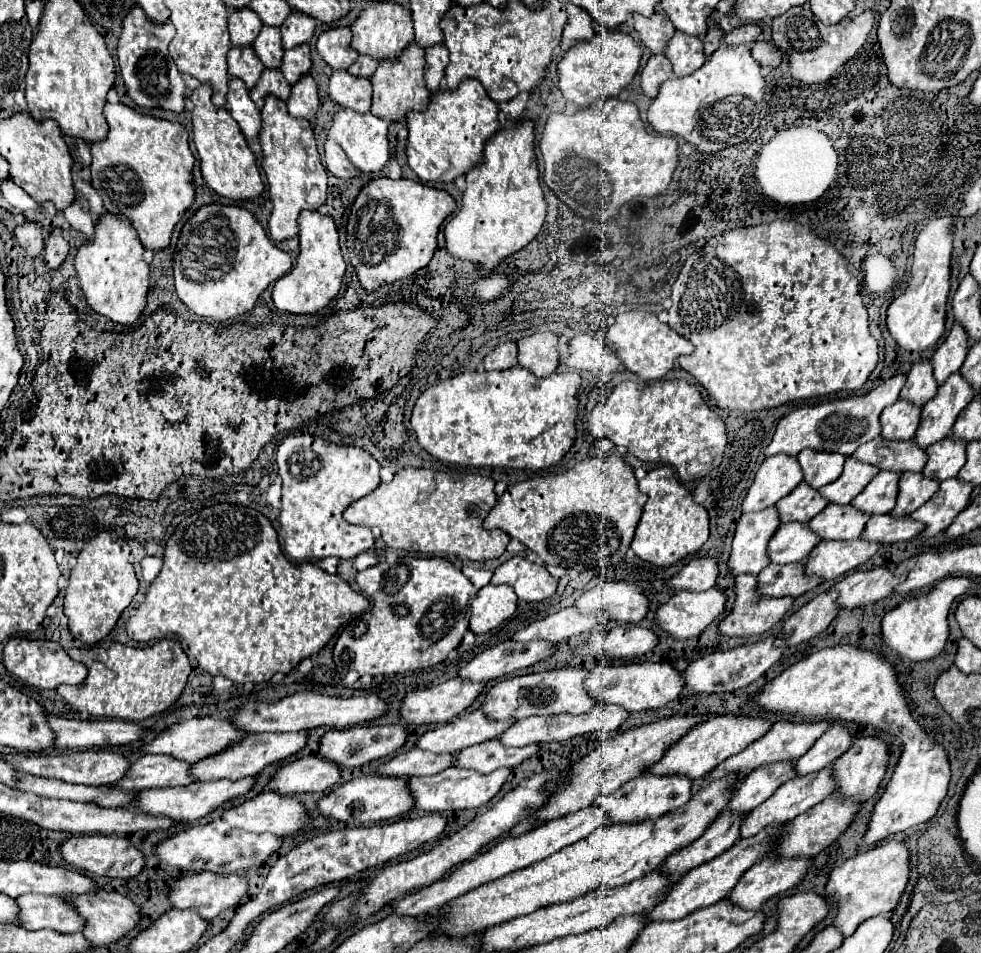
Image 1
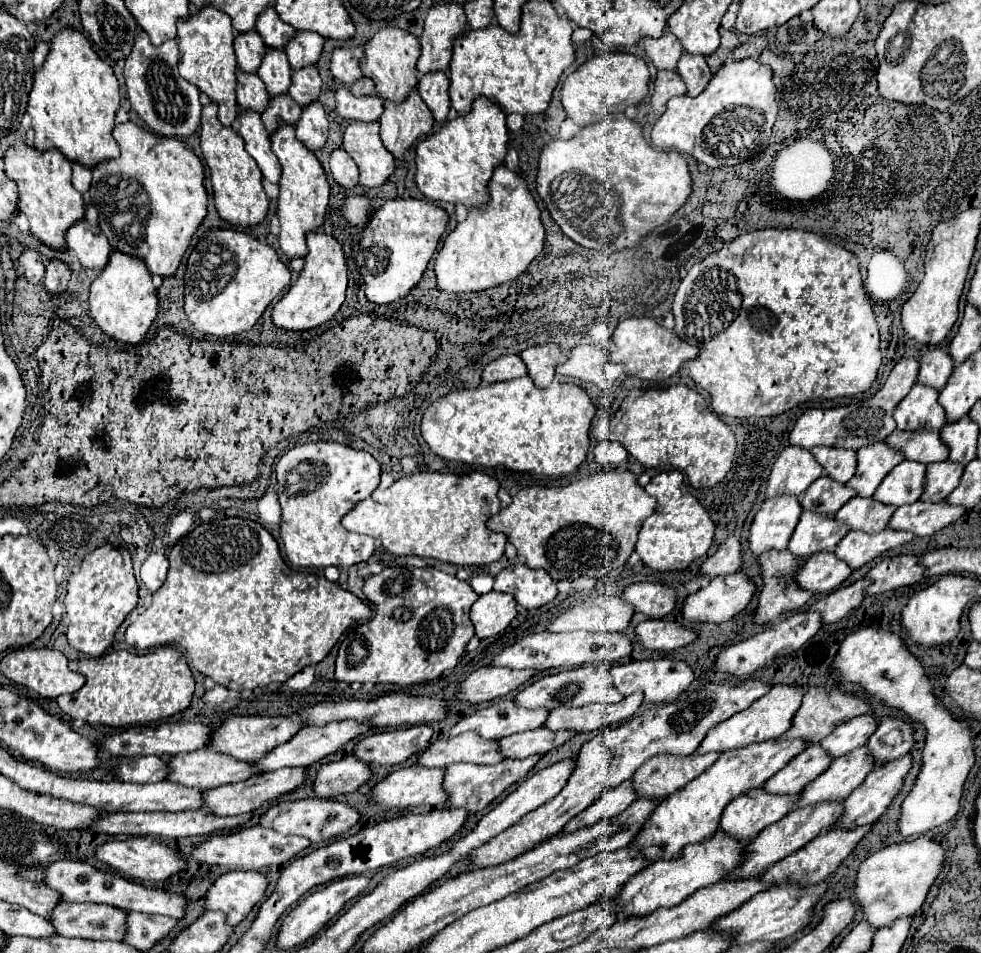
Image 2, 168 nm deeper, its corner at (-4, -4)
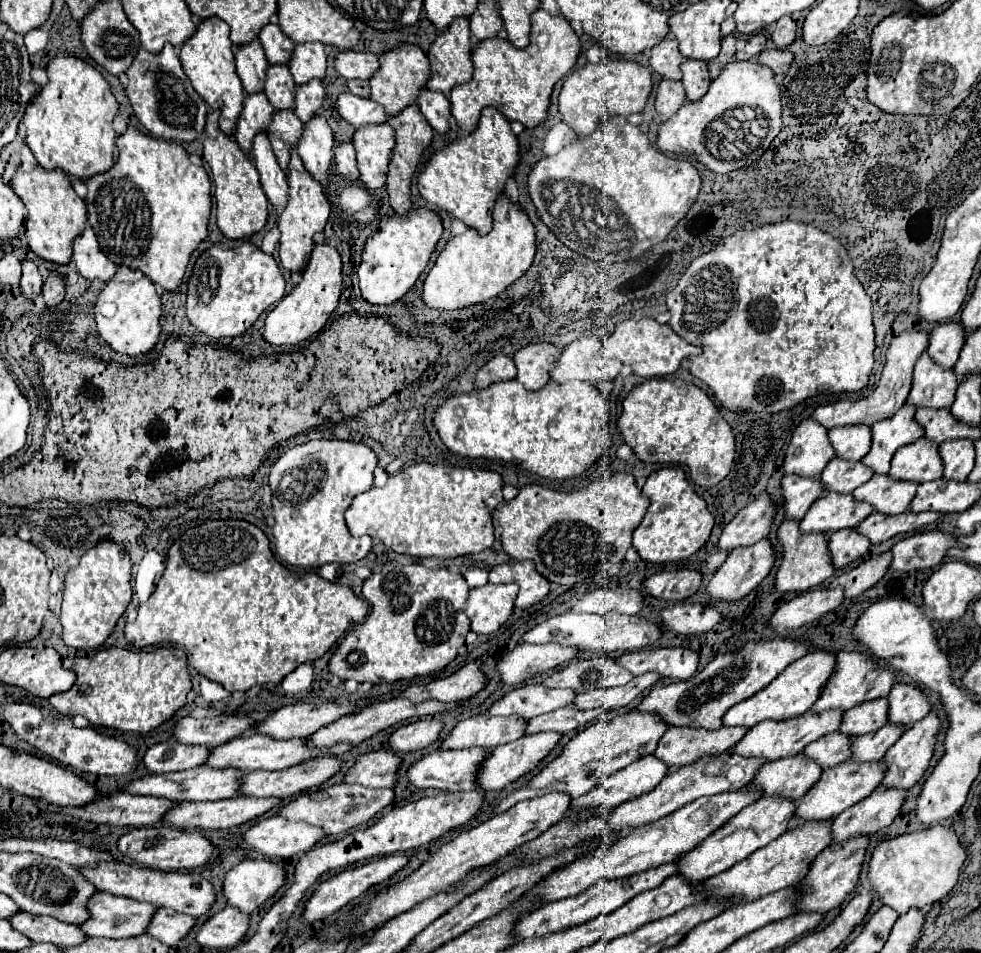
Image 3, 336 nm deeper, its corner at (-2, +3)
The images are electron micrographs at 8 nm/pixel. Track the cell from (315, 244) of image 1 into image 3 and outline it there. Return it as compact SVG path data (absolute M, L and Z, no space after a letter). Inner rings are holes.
M314 244L312 258L308 266L304 268L302 280L294 286L290 294L286 294L266 316L266 328L264 328L264 340L276 346L294 346L312 334L320 332L330 314L336 310L338 300L342 292L342 260L336 248L328 244Z

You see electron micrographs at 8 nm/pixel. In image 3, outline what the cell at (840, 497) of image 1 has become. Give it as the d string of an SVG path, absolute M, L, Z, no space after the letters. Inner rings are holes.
M904 404L894 416L872 424L872 446L862 464L872 468L874 474L888 474L894 452L922 438L922 428L914 422L914 412L914 406Z

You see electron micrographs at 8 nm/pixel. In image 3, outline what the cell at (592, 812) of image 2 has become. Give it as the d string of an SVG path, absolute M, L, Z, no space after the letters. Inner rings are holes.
M650 754L646 758L640 758L638 762L632 762L626 768L602 778L594 786L594 790L584 794L582 798L576 798L572 802L572 806L576 810L596 808L596 806L614 808L630 798L636 798L636 796L652 790L666 776L666 772L668 772L666 764Z

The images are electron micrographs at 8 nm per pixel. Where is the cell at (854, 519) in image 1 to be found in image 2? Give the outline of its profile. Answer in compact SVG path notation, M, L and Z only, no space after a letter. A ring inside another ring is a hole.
M856 495L836 513L836 519L850 525L852 529L878 533L888 527L888 521L896 509L896 505L884 505L874 501L872 497Z

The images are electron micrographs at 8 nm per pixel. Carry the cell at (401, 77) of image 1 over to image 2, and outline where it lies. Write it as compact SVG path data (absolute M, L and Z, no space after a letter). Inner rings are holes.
M412 91L412 97L404 105L388 105L384 101L384 117L380 117L380 135L384 147L394 155L394 159L404 161L404 153L428 137L434 127L432 113L420 101L418 91Z

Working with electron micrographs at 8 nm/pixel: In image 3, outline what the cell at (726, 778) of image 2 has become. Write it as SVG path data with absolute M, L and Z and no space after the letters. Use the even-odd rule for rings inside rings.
M826 710L822 714L810 714L804 712L798 718L790 718L790 720L782 720L782 722L774 722L774 720L764 720L762 724L750 728L744 738L732 748L736 754L744 756L744 758L762 758L766 762L774 762L780 758L788 758L788 756L796 756L800 754L810 742L822 738L824 734L830 734L838 728L842 718L840 710Z

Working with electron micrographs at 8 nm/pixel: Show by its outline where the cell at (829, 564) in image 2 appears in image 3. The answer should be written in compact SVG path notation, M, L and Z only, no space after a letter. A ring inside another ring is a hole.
M854 528L838 530L828 536L828 554L836 570L858 560L862 554L868 552L868 548L870 542L864 536L860 536Z

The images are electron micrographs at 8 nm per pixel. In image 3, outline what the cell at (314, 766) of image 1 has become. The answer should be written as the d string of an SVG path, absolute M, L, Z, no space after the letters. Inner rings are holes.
M390 750L360 754L344 774L344 784L362 784L366 788L392 788L400 760Z

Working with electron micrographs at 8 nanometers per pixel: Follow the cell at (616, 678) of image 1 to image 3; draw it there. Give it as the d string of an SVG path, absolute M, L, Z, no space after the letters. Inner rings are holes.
M652 648L640 652L626 652L616 662L634 676L658 672L660 678L688 680L696 674L698 652L688 648Z

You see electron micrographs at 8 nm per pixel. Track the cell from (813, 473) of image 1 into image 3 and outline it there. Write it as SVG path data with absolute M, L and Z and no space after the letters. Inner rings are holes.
M846 426L828 432L838 458L858 462L870 450L870 426Z

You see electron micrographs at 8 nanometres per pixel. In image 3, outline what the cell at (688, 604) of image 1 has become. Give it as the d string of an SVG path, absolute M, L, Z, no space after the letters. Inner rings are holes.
M768 540L730 552L708 584L710 598L718 602L736 602L748 596L766 578L772 564L774 550Z

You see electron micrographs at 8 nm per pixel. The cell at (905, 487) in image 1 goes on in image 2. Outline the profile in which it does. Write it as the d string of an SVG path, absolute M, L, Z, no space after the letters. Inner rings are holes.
M940 461L928 465L926 473L926 491L920 497L922 501L944 501L960 483L964 473L964 465L952 461Z

